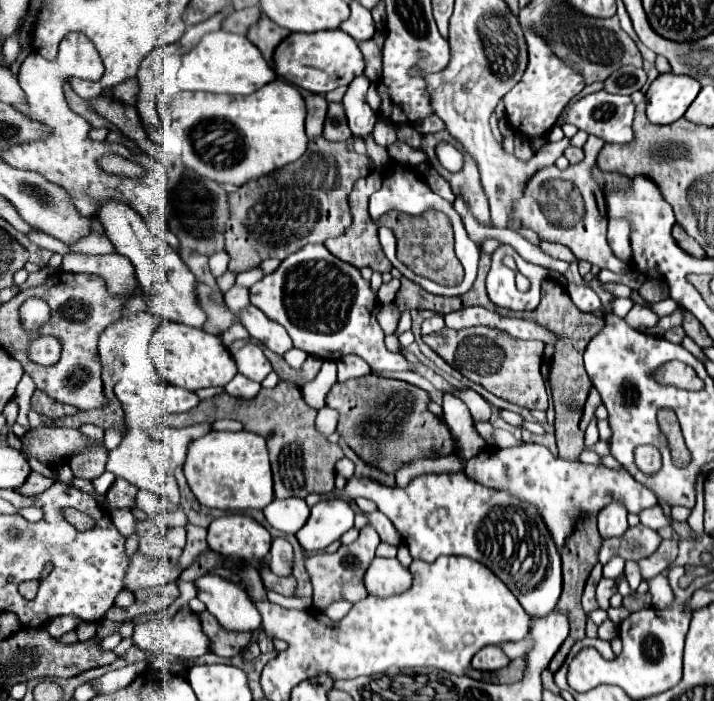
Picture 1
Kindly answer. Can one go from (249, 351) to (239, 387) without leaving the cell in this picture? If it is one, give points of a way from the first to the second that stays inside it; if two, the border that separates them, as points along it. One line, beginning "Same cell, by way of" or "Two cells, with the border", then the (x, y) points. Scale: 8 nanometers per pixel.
Two cells, with the border (239, 372), (242, 375), (248, 377), (248, 379), (252, 379), (252, 381), (257, 381), (258, 383), (261, 383)

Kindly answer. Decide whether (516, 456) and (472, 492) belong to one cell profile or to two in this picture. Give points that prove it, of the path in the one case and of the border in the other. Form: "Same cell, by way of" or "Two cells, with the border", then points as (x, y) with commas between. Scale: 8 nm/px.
Two cells, with the border (463, 471), (470, 479), (476, 480), (477, 482), (484, 484), (486, 487), (497, 489), (499, 492)

